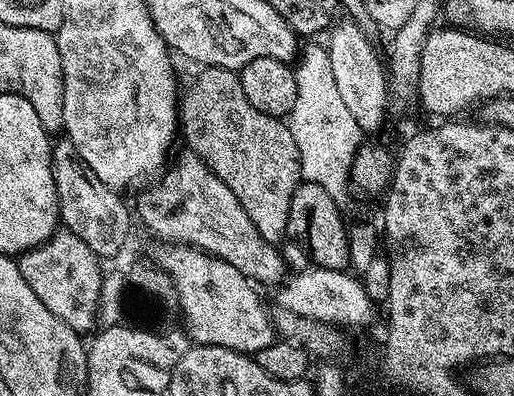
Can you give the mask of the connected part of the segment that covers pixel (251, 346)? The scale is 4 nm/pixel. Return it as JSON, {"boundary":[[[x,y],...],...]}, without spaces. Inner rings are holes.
{"boundary":[[[162,243],[157,246],[158,257],[156,264],[165,273],[172,275],[172,283],[178,292],[178,308],[180,317],[186,320],[185,332],[194,345],[215,345],[216,347],[228,347],[232,351],[240,351],[257,355],[261,349],[268,347],[276,340],[276,330],[271,310],[266,310],[261,299],[258,298],[259,290],[236,267],[230,263],[224,263],[218,257],[211,257],[209,253],[201,253],[199,249],[193,249],[191,245],[176,245]]]}

